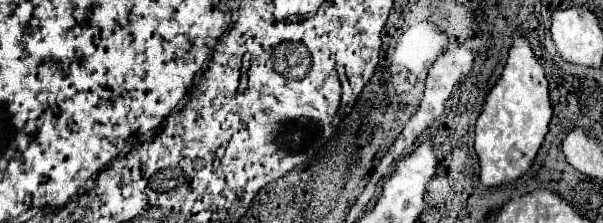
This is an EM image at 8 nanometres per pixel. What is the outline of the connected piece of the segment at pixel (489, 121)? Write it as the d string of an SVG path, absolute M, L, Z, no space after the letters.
M514 33L506 67L496 87L486 97L486 105L476 123L474 147L480 159L480 181L484 187L500 187L520 179L538 155L552 121L552 105L548 99L548 81L542 65L536 61L526 37Z

